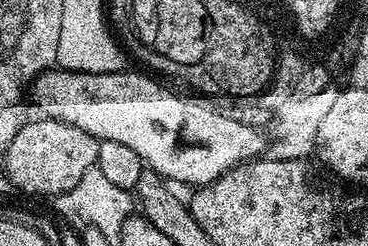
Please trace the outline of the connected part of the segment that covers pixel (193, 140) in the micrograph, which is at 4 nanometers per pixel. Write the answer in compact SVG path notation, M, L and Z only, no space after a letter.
M50 68L43 74L37 75L31 83L33 102L41 109L40 113L46 118L53 118L56 122L66 122L75 128L83 128L91 137L102 142L115 140L124 144L126 148L135 148L142 163L148 169L157 173L160 178L170 183L186 182L192 188L208 186L216 178L222 178L228 170L256 159L266 149L267 142L261 139L257 130L252 130L245 122L237 118L228 118L225 112L212 106L205 106L196 98L180 98L172 94L165 86L156 82L156 77L148 73L129 74L84 74L74 70Z

